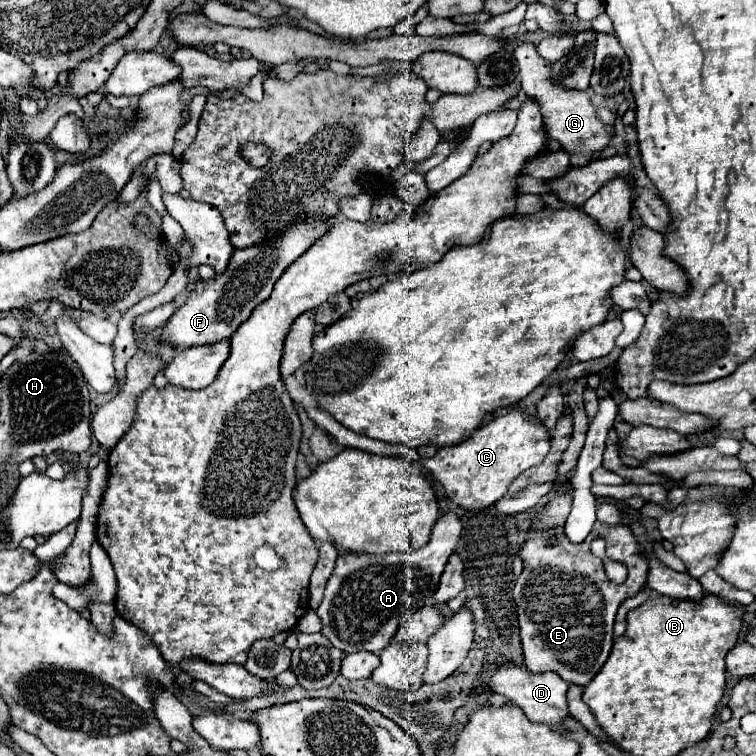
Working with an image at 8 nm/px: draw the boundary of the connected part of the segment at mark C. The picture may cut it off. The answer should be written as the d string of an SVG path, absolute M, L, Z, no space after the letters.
M527 409L527 411L509 411L507 415L495 417L487 425L481 425L479 429L475 429L469 439L465 439L457 445L441 447L435 457L423 459L421 463L443 485L447 497L453 503L457 503L459 507L463 507L467 511L479 511L479 509L485 509L485 507L497 503L507 493L507 489L509 489L509 485L515 477L519 477L523 471L527 471L529 467L533 467L533 465L537 465L545 459L545 455L549 451L549 439L551 437L549 437L547 429L541 423L537 423L531 409Z

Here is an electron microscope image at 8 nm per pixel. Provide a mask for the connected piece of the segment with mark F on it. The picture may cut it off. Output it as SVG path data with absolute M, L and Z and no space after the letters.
M299 223L295 227L287 227L283 237L271 243L261 243L249 249L235 249L231 263L223 275L217 275L211 281L197 281L195 291L191 291L187 303L179 307L171 319L163 325L161 339L171 343L177 351L189 349L195 345L209 345L223 339L229 339L241 323L249 319L253 309L265 301L275 281L281 273L291 265L299 255L303 255L315 239L319 239L327 229L327 223Z

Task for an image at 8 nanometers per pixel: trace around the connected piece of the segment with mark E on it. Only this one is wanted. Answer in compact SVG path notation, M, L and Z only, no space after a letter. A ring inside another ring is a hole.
M595 521L593 531L581 543L571 543L565 531L537 531L531 527L529 539L517 555L523 561L523 573L515 581L513 599L517 605L525 667L535 673L555 671L567 683L585 687L609 657L613 621L619 605L647 583L647 557L639 551L639 543L629 527L613 527L599 521ZM597 535L607 541L607 557L629 569L623 585L611 583L605 575L603 561L591 553L589 543Z

